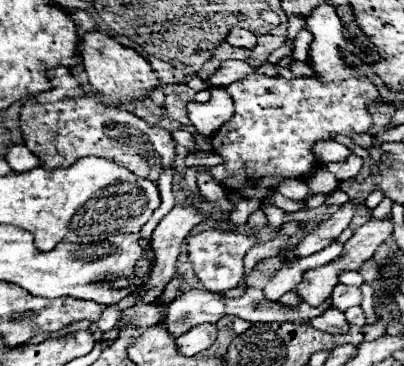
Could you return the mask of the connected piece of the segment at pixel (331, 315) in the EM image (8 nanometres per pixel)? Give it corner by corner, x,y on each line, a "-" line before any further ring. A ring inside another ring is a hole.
328,308
324,310
324,314
316,316
316,318
310,318
310,324
316,328
316,330
322,330
322,332
328,332
328,334
346,334
348,332
348,322
344,318
344,314
336,308

